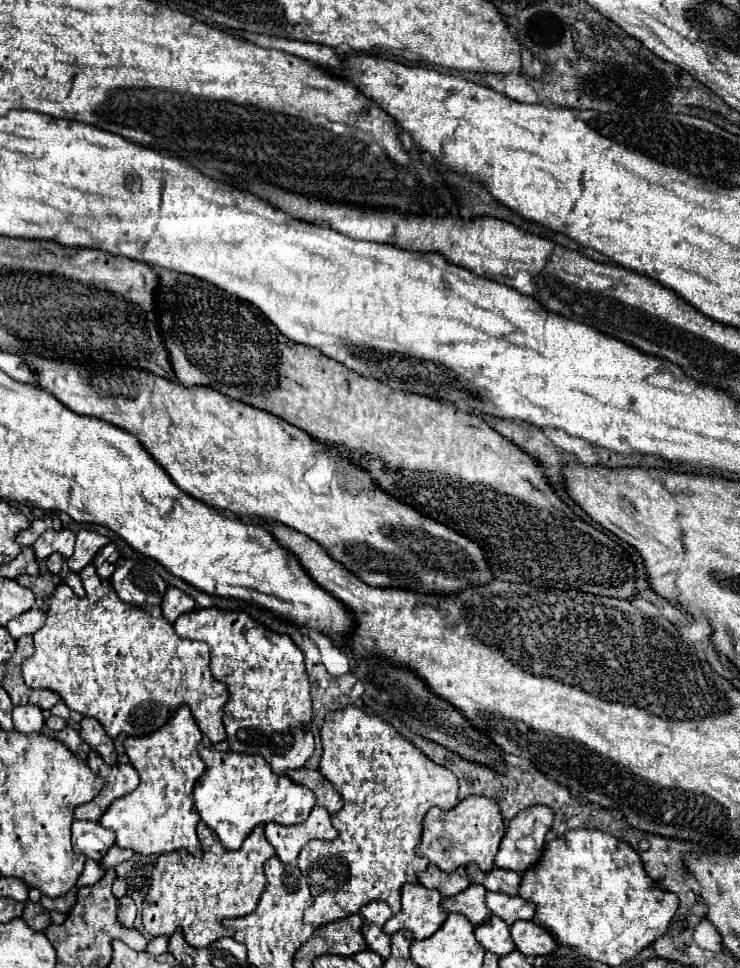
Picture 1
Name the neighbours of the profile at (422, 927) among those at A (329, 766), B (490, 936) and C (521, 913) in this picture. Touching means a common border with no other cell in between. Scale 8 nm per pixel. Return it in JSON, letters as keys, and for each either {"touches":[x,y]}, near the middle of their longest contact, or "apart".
{"A":{"touches":[400,895]},"B":"apart","C":"apart"}

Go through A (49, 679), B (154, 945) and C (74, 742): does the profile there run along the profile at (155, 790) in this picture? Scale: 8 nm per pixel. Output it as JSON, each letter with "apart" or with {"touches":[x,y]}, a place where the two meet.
{"A":{"touches":[169,719]},"B":"apart","C":"apart"}

